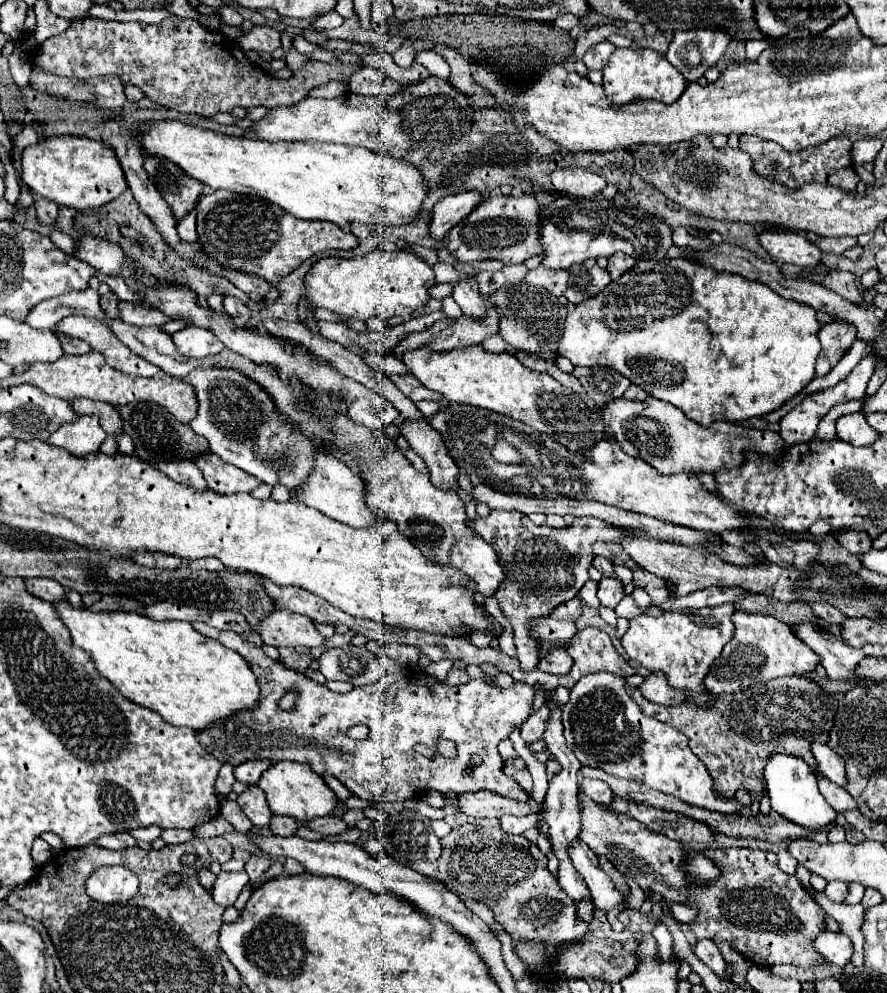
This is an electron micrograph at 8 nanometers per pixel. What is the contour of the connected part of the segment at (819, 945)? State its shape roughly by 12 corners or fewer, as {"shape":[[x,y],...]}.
{"shape":[[825,932],[815,950],[829,964],[847,966],[853,942],[847,934]]}

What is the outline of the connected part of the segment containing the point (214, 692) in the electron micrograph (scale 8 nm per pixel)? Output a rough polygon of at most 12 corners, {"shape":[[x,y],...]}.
{"shape":[[53,608],[125,698],[203,730],[257,702],[189,622]]}

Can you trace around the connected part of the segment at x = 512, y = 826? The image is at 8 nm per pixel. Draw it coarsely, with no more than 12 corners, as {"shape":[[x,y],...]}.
{"shape":[[539,814],[521,818],[503,816],[501,828],[511,834],[523,834],[537,826]]}

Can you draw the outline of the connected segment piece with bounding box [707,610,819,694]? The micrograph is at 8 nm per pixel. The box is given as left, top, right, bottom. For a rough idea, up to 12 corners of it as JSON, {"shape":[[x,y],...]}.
{"shape":[[737,610],[713,694],[813,672],[819,656],[773,616]]}

